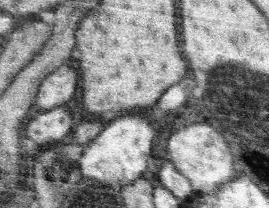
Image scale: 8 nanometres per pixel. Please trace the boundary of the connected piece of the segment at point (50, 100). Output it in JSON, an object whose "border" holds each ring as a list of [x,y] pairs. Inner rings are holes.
{"border":[[[67,63],[57,68],[40,85],[35,99],[37,107],[45,111],[69,101],[77,89],[77,79],[79,75]]]}

